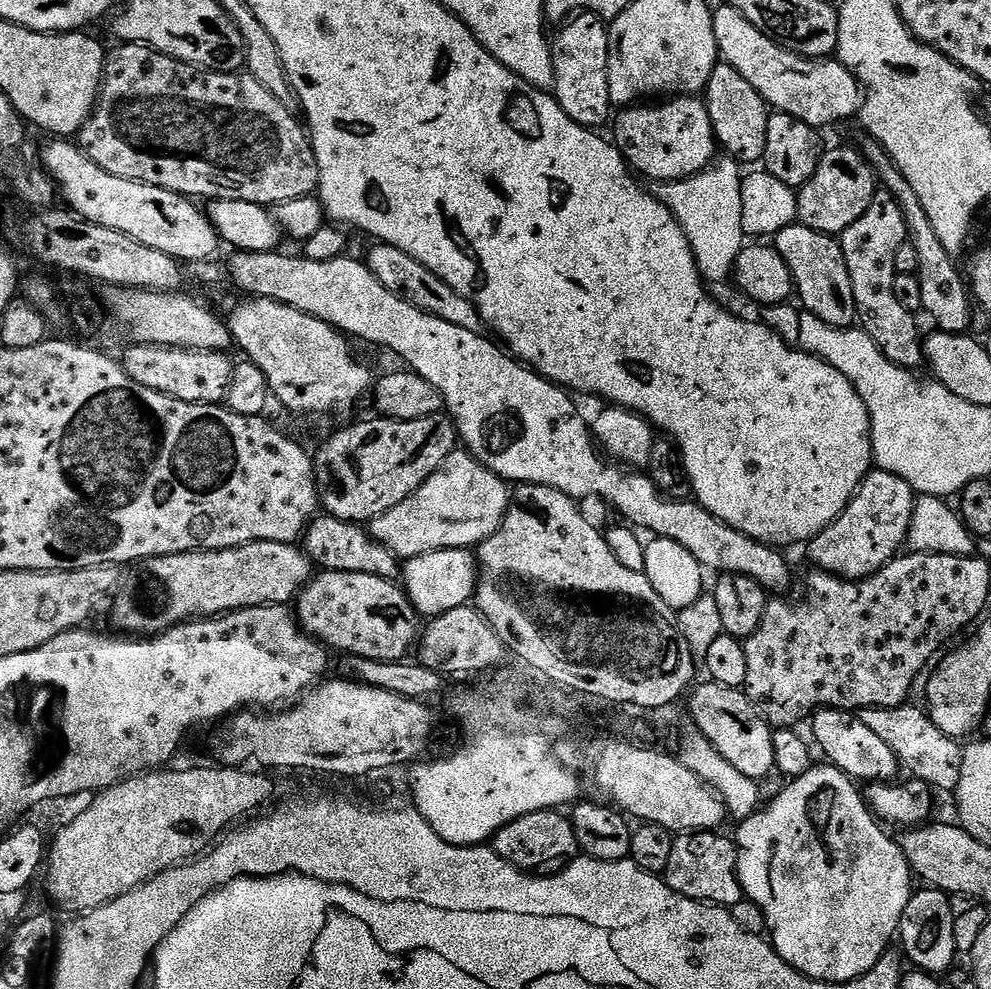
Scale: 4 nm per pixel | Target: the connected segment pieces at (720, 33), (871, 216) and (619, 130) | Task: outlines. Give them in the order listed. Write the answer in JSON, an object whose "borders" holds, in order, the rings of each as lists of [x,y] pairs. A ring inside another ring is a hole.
{"borders":[[[[727,6],[717,7],[712,13],[714,22],[714,38],[718,42],[720,60],[723,63],[734,66],[758,94],[762,94],[764,101],[768,103],[769,109],[777,112],[785,112],[802,122],[806,122],[811,128],[824,130],[827,124],[836,124],[839,120],[848,120],[857,115],[862,103],[862,87],[856,76],[836,58],[825,58],[822,60],[811,60],[809,56],[799,56],[796,52],[787,50],[773,40],[764,29],[754,26],[738,10]]],[[[886,190],[877,191],[870,202],[866,214],[854,222],[846,231],[841,232],[838,239],[846,254],[846,270],[850,270],[850,282],[854,286],[854,302],[856,303],[856,319],[870,338],[900,368],[916,370],[924,364],[924,346],[922,331],[916,325],[917,317],[905,310],[894,294],[894,278],[897,271],[894,258],[898,254],[898,246],[906,243],[908,227],[904,211],[899,202]]],[[[680,94],[665,100],[668,100],[665,104],[640,102],[617,111],[614,116],[616,149],[624,155],[624,161],[633,173],[649,176],[655,182],[697,176],[713,163],[715,152],[718,152],[708,105],[703,99],[692,94]]]]}

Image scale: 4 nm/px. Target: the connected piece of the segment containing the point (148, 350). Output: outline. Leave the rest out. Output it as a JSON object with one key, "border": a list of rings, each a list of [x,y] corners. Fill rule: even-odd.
{"border":[[[132,344],[126,367],[138,386],[150,386],[170,398],[191,404],[223,405],[232,385],[234,360],[223,352],[194,352],[190,348],[161,348],[159,344]]]}

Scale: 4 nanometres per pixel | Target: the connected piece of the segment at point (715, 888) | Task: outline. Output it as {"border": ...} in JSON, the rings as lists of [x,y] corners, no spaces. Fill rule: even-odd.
{"border":[[[714,832],[681,833],[672,842],[668,864],[662,873],[672,892],[697,903],[734,908],[744,895],[736,877],[737,852],[735,841]]]}

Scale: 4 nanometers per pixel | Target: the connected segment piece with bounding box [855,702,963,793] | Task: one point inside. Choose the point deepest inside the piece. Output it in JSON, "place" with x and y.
{"place":[934,759]}

